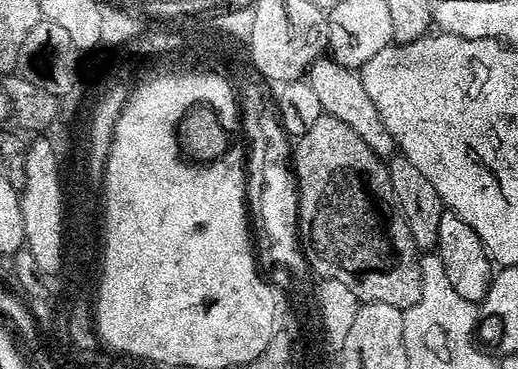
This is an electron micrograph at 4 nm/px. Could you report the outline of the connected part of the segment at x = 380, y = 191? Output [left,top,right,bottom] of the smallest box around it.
[291,113,423,313]

